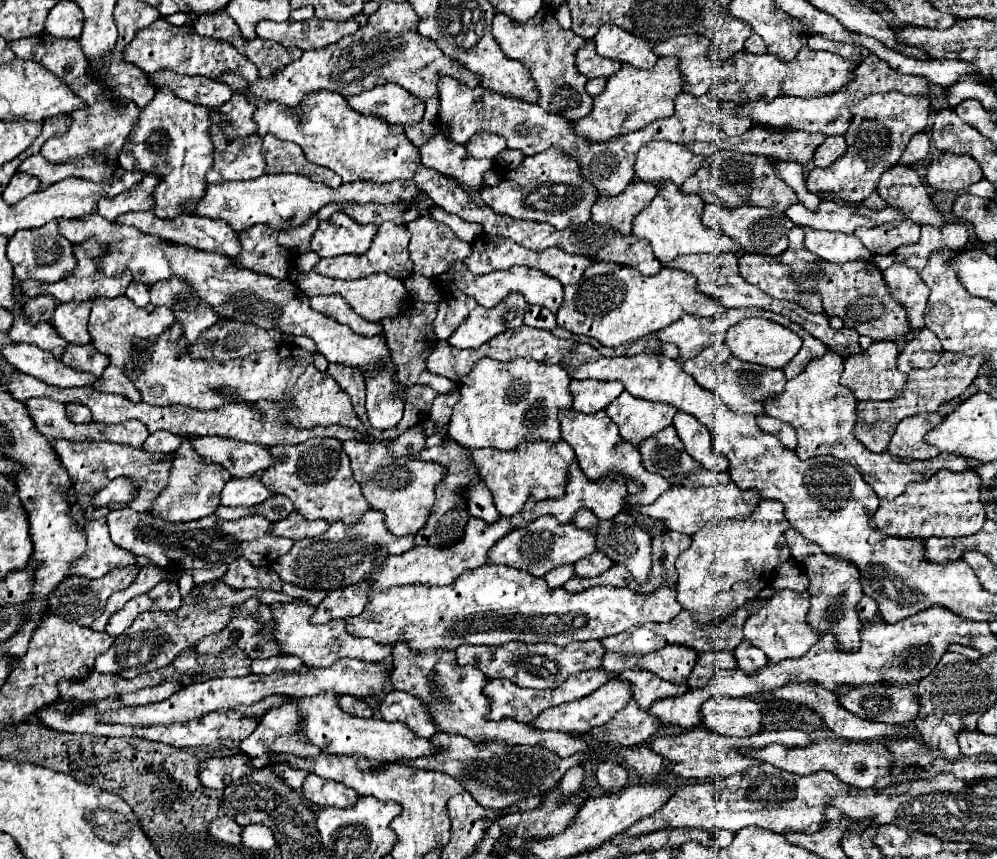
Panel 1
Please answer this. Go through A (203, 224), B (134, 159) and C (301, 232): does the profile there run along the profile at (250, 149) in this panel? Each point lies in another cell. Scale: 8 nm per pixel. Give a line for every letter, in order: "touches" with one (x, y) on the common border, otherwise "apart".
A: apart
B: touches (213, 146)
C: apart

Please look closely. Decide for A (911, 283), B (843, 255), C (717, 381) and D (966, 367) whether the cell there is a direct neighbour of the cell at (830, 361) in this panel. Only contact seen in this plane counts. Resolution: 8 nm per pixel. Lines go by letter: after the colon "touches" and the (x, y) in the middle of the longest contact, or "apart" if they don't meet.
A: apart
B: apart
C: touches (772, 395)
D: touches (858, 438)

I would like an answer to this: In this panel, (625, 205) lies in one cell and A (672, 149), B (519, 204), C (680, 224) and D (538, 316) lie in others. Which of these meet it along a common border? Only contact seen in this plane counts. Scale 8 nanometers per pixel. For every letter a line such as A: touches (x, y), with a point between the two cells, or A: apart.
A: touches (645, 181)
B: touches (592, 206)
C: touches (644, 208)
D: apart

